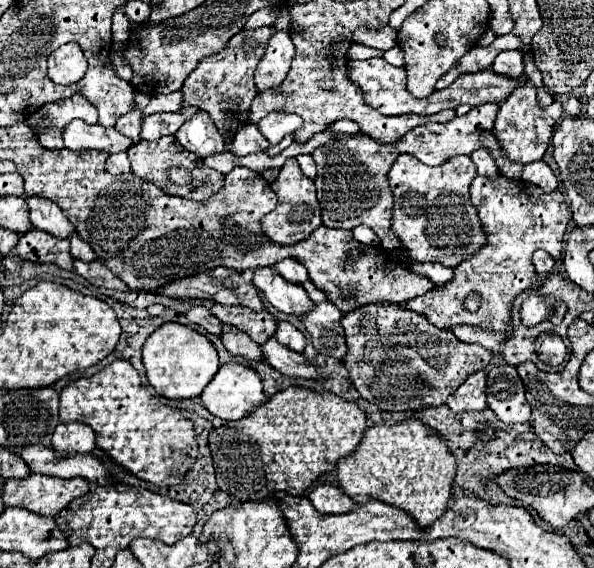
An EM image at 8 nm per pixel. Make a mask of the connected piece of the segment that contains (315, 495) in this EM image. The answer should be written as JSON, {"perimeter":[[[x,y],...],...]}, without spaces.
{"perimeter":[[[331,484],[317,486],[307,494],[307,498],[321,514],[347,514],[355,506],[355,502],[347,494],[343,494],[341,488]]]}

